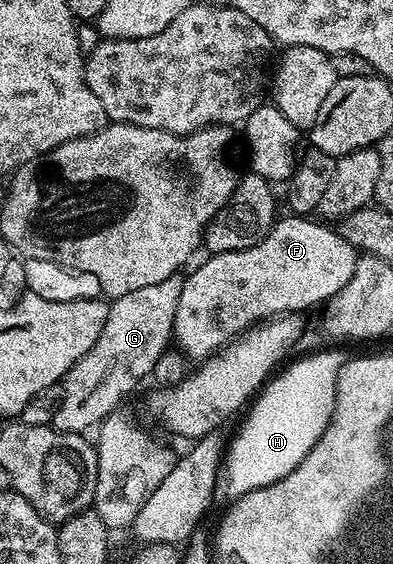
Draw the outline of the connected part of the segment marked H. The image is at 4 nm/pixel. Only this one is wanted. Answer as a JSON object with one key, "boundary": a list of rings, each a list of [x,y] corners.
{"boundary":[[[337,349],[319,351],[289,366],[281,375],[276,374],[256,396],[248,408],[248,415],[240,427],[230,447],[228,444],[223,465],[223,475],[227,477],[225,493],[231,501],[236,501],[256,488],[269,487],[294,471],[303,457],[314,447],[322,436],[334,411],[337,400],[337,379],[343,364],[349,360],[348,353]]]}

